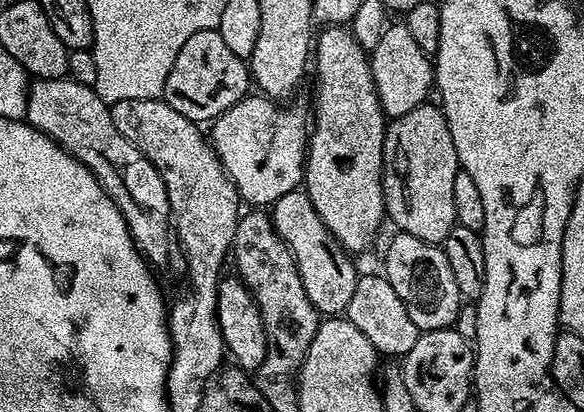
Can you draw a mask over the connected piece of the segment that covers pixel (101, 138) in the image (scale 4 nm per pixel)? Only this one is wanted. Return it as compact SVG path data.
M34 79L29 82L26 124L48 135L65 153L71 153L104 187L124 215L134 246L159 274L181 278L186 272L186 251L178 242L174 219L170 216L168 191L160 171L112 123L110 106L105 105L93 88L69 79Z

